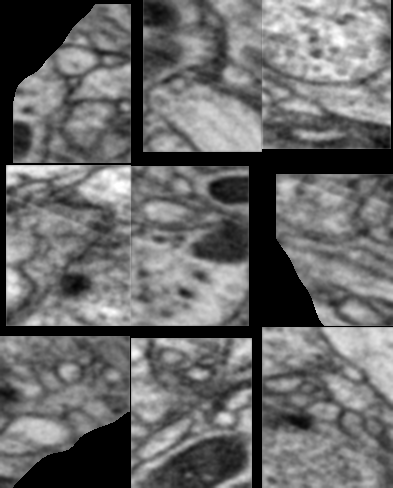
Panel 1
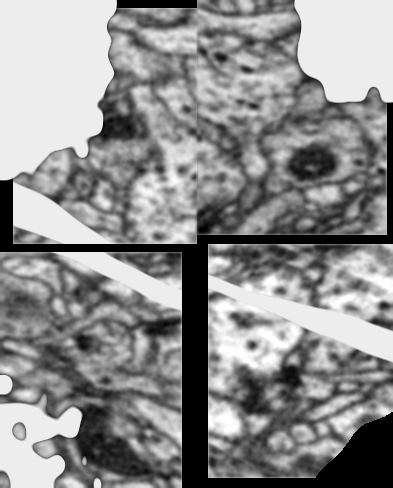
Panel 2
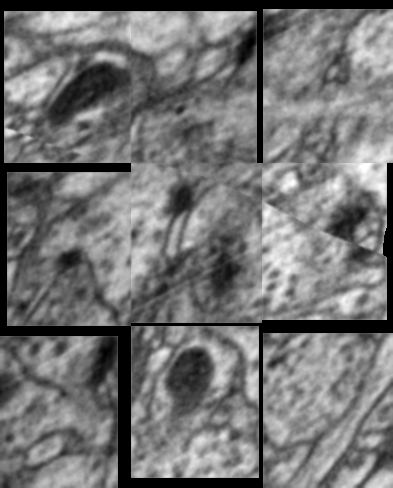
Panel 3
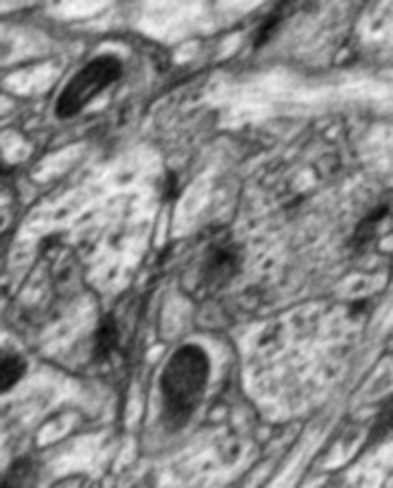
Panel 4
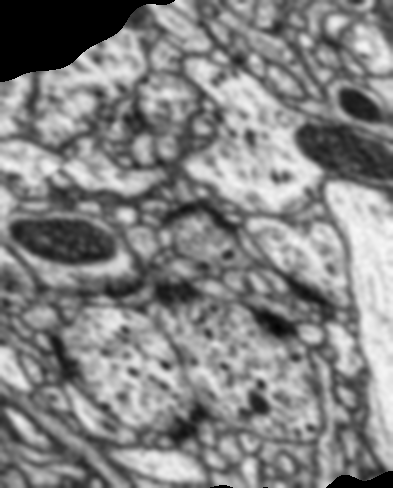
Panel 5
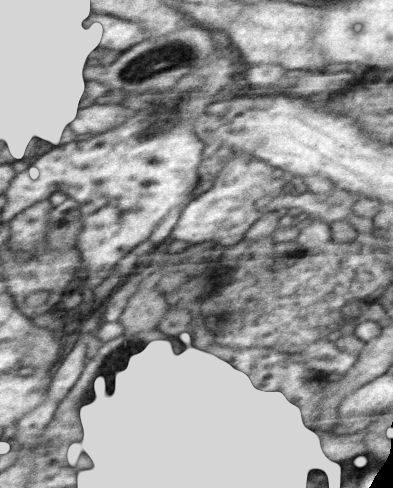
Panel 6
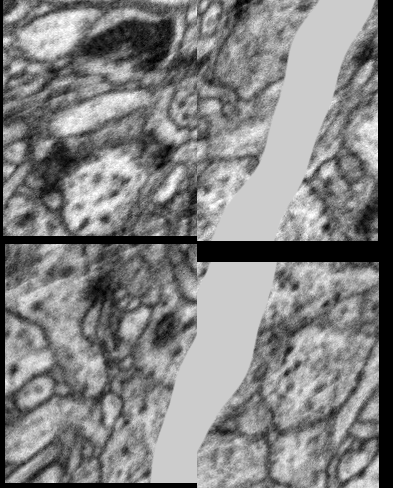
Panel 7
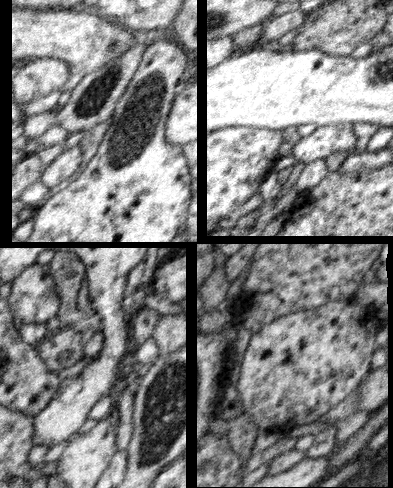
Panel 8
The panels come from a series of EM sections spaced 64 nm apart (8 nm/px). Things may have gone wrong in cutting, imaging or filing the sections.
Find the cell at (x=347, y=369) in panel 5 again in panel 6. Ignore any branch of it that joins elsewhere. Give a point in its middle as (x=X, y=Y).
(x=336, y=206)

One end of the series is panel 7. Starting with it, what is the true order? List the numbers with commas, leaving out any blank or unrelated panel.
7, 2, 3, 4, 6, 1, 8, 5

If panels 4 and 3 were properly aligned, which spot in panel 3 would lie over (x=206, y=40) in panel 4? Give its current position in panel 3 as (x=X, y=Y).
(x=192, y=54)

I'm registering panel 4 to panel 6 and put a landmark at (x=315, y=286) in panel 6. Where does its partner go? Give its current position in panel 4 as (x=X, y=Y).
(x=323, y=224)

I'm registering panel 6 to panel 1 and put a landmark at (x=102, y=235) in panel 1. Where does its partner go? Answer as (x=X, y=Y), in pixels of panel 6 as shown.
(x=219, y=265)

